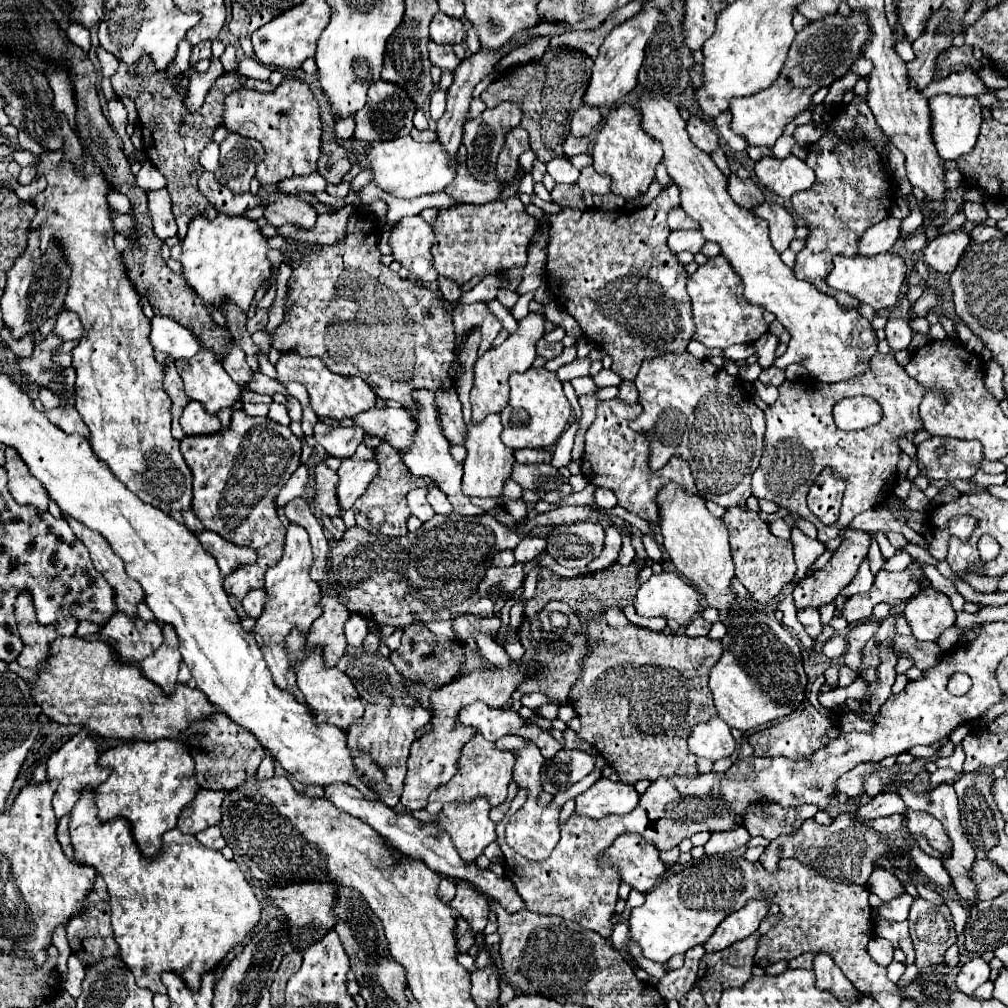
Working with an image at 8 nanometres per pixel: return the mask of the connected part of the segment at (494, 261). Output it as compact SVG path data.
M519 197L493 201L485 205L457 205L453 209L439 211L435 229L435 271L443 277L463 285L475 275L491 275L493 269L507 271L513 267L525 267L527 249L537 233L537 219L525 213Z

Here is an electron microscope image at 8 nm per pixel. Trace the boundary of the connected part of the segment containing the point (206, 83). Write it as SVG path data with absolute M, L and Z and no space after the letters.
M213 59L213 61L211 61L211 67L209 67L207 71L203 71L203 73L193 71L193 73L189 75L187 95L185 95L185 101L183 101L183 105L185 105L185 109L187 109L189 113L195 113L195 111L203 105L207 91L211 89L211 85L215 83L215 79L221 77L223 73L225 73L225 69L223 69L221 61L219 61L219 59Z

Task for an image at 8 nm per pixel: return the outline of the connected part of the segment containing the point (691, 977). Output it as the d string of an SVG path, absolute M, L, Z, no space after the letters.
M693 947L691 951L687 951L685 965L681 969L665 973L665 977L657 985L657 991L661 993L663 999L681 1001L691 991L691 987L695 985L697 967L699 967L699 961L701 961L703 955L705 955L703 947Z

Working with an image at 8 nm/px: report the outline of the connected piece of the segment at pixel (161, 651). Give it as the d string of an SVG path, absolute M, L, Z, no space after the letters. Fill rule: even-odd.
M163 625L163 637L165 637L163 645L151 657L145 657L139 663L139 669L151 683L155 683L167 695L171 695L177 685L177 671L181 663L179 649L177 649L179 639L173 633L171 625Z

